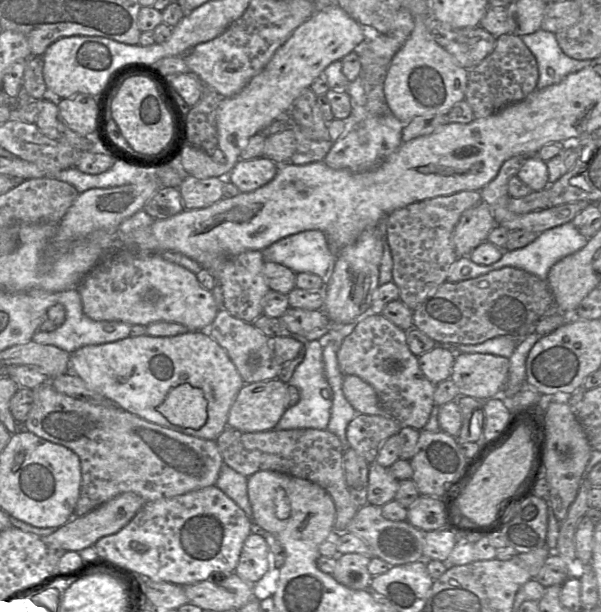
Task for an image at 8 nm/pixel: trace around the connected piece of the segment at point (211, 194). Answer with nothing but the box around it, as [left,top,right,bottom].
[178,176,226,209]

